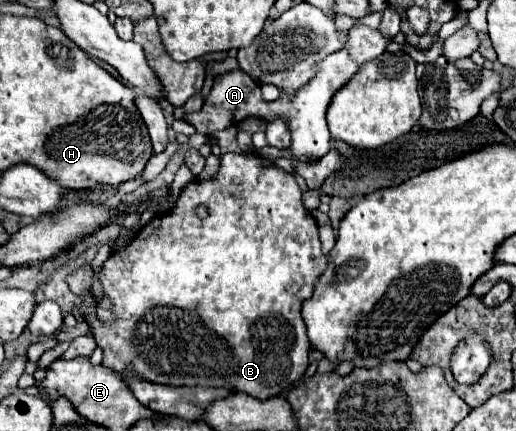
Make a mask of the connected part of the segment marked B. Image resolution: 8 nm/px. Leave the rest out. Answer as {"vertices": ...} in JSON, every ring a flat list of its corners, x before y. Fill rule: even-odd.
{"vertices":[[223,154,221,156,221,168,215,178,211,180,193,180,179,196,177,206,153,218,141,232,135,236,135,240,111,254,111,258,103,264,101,270,101,282,105,288,105,296,113,302,113,312,117,316,117,322,111,328,105,328,101,322,95,322,91,326,91,332,97,340,97,346,103,348,103,364,115,370,117,374,125,376,127,364,135,366,135,372,143,376,149,382,155,384,167,384,167,386,203,386,203,388,225,388,231,392,243,392,259,400,267,400,271,396,277,396,283,388,291,386,295,380,299,380,307,370,307,354,309,354,309,340,305,332,305,324,301,318,301,304,311,296,313,282,317,276,325,270,327,256,323,256,321,240,319,240,319,228,309,210,305,210,301,202,301,190,293,178,293,174,283,172,275,168,271,162,257,158,257,154],[199,204,205,204,209,208,209,216,205,220,199,220,195,216,195,208],[161,306,181,308,181,310,161,310],[207,330,211,332,211,342,203,340,207,336],[213,332,221,336,229,348,213,348]]}

